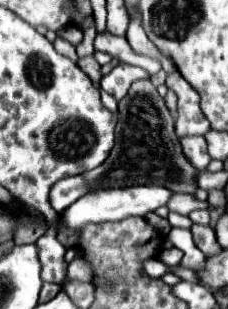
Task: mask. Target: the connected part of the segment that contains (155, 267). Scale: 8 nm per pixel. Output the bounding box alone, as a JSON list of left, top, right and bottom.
[145,259,171,278]

